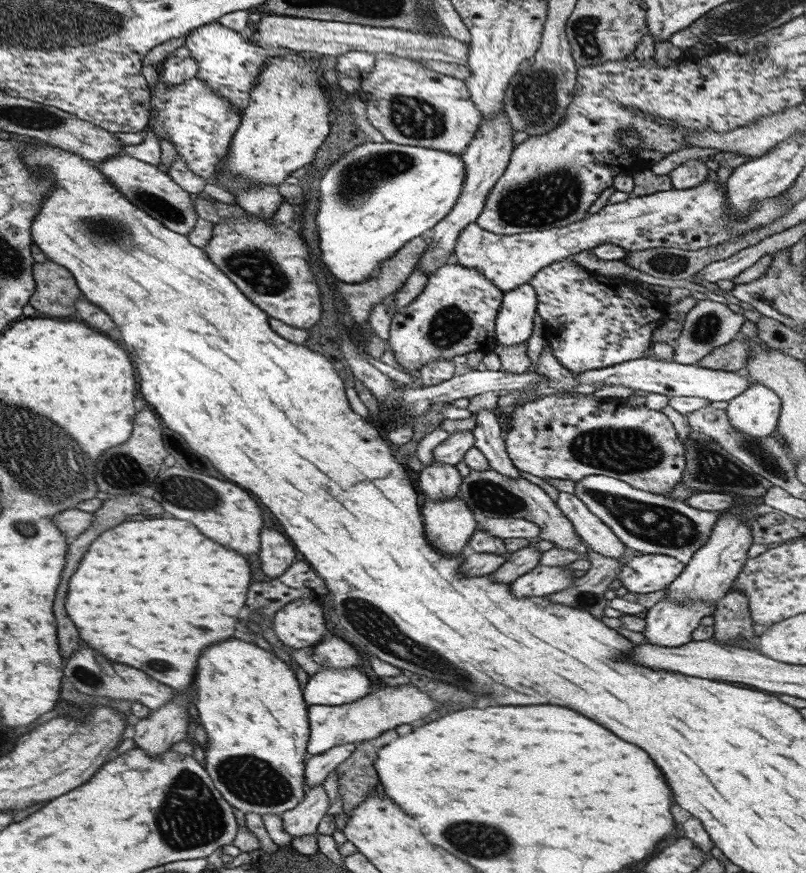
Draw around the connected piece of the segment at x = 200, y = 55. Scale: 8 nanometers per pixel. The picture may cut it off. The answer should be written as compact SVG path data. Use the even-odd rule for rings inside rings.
M217 21L197 26L189 30L187 35L184 46L189 50L191 58L197 62L195 78L207 84L217 96L225 98L241 113L247 106L250 88L255 86L255 80L259 78L265 60L276 54L271 49L254 44L253 40L242 36L242 32L225 28Z

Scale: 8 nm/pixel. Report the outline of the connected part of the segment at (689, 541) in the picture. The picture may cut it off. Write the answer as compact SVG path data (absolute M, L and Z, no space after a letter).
M590 474L574 481L573 494L626 548L642 554L672 556L683 565L689 562L693 552L707 542L719 518L718 511L696 509L685 502L637 490L622 480L599 474Z

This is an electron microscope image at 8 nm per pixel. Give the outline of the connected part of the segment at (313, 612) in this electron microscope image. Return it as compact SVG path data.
M309 598L291 600L279 608L271 620L269 627L273 634L289 650L313 647L323 639L323 634L327 638L321 606Z

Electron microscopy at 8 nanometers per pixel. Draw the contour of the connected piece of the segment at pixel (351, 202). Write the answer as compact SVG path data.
M371 140L351 148L329 165L317 186L315 228L321 262L340 283L367 281L370 273L380 268L385 259L394 255L411 238L429 232L451 211L461 192L464 177L465 166L461 156L451 152Z

